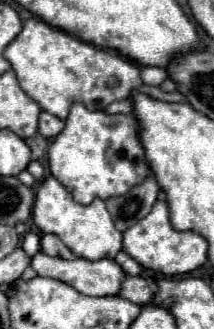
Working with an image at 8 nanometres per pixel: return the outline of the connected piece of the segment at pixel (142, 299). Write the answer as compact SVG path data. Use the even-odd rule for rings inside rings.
M126 275L122 281L122 289L120 289L120 297L136 303L136 305L148 305L152 301L152 295L156 293L156 285L144 277L130 277Z

